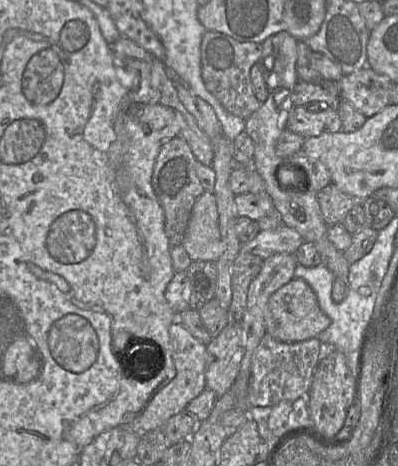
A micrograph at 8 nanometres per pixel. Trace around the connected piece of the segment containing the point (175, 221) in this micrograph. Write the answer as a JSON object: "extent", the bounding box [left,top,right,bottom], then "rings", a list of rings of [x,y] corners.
{"extent":[151,135,205,248],"rings":[[[181,135],[164,142],[155,161],[151,182],[164,210],[165,233],[171,248],[182,244],[192,208],[205,192],[196,174],[197,163],[190,146]]]}

